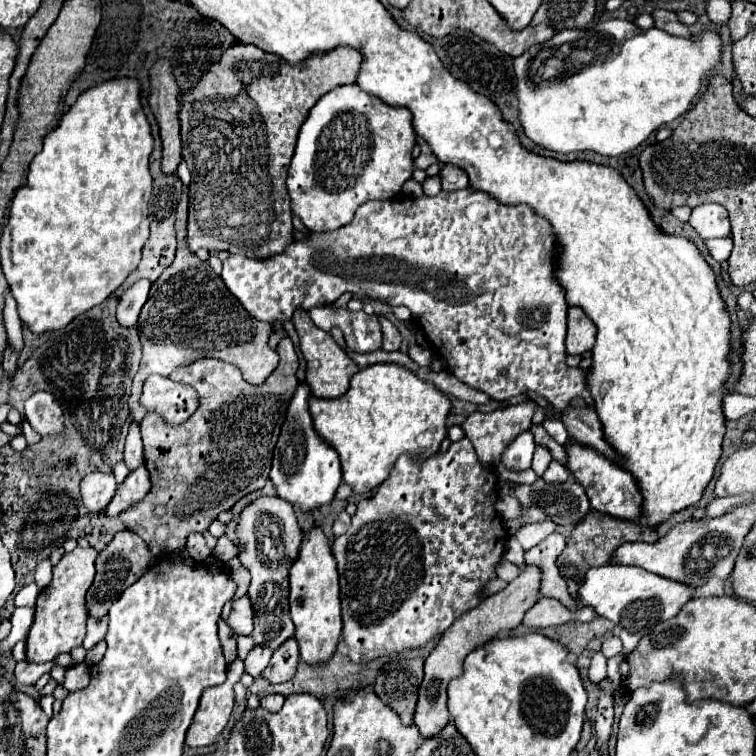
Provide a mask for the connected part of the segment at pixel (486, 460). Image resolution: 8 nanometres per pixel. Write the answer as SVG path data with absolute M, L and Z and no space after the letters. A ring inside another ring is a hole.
M521 402L517 406L509 406L505 410L495 410L495 412L473 412L463 424L461 428L465 430L465 436L471 440L475 452L477 452L477 458L479 462L483 462L483 466L491 466L495 468L499 462L501 462L501 456L503 456L503 450L525 430L529 430L531 422L533 422L533 414L537 410L537 404L535 402Z

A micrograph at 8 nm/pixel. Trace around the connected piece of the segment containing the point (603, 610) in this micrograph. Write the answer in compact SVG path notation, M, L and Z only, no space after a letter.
M607 564L601 568L591 568L587 572L585 582L577 590L577 598L581 606L591 606L597 616L603 616L611 620L621 636L623 652L607 660L607 676L611 678L615 690L623 690L623 684L627 682L629 666L627 666L627 654L637 646L637 642L653 630L657 622L673 618L687 600L691 600L693 588L685 586L681 582L673 582L667 578L657 578L657 574L651 574L637 566L617 566Z

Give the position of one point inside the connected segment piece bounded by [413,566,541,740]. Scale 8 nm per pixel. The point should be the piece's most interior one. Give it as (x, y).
(496, 615)

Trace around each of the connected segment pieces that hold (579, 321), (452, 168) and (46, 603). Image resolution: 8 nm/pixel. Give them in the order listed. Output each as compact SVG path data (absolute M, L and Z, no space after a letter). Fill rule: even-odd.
M577 306L569 308L569 330L567 330L567 354L583 354L593 348L595 324Z
M443 164L441 168L441 182L443 182L443 190L461 190L469 186L469 178L463 172L463 168L455 166L455 164Z
M77 546L73 552L65 552L59 564L53 566L53 580L47 588L41 590L35 606L35 622L27 636L27 662L43 664L51 662L57 654L69 652L75 646L81 646L85 638L85 622L87 622L87 608L85 608L85 594L95 578L95 558L97 550L87 546Z

